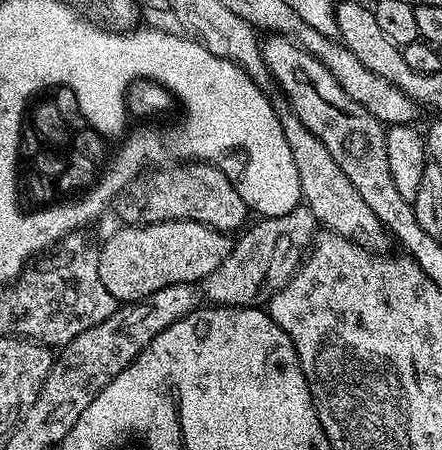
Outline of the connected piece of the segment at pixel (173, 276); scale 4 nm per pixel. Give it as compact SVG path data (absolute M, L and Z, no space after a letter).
M169 220L119 229L100 244L99 251L100 279L117 302L143 300L148 294L173 284L197 285L228 258L232 247L227 233L191 220Z

